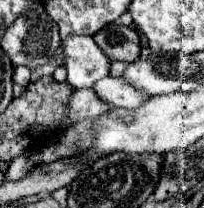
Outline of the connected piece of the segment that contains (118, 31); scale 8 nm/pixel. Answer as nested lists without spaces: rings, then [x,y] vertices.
[[[107,24],[105,28],[93,34],[93,40],[109,60],[133,62],[141,54],[139,36],[137,32],[133,32],[131,26]]]

